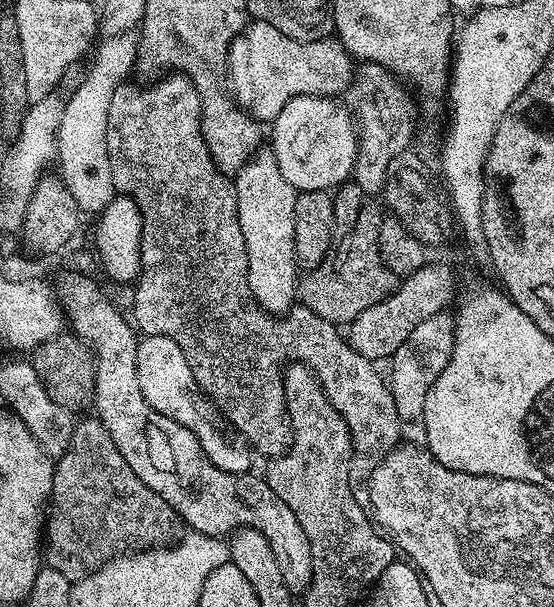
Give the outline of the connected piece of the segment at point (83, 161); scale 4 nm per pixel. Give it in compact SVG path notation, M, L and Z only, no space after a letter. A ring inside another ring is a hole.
M132 31L130 33L105 35L95 47L91 55L92 64L85 71L82 84L74 92L74 96L68 98L66 109L62 114L62 122L59 124L59 134L56 137L57 163L60 166L60 177L64 186L78 204L81 213L99 214L105 209L115 197L113 188L113 176L110 173L109 153L106 152L106 125L110 110L110 99L119 85L123 85L126 76L135 69L139 57L139 35Z

